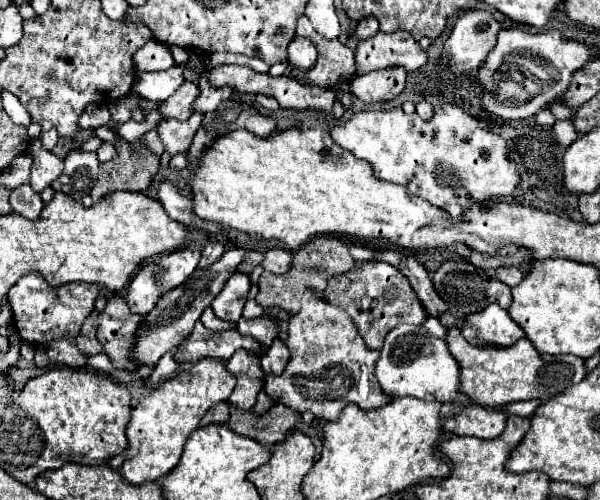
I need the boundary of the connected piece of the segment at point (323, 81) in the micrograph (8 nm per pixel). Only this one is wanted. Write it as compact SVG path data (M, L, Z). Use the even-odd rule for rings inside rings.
M301 16L296 26L296 35L313 40L319 58L315 66L305 74L305 82L315 86L331 88L339 76L351 78L355 74L355 54L349 46L339 40L327 40L319 32L313 30L307 16Z

